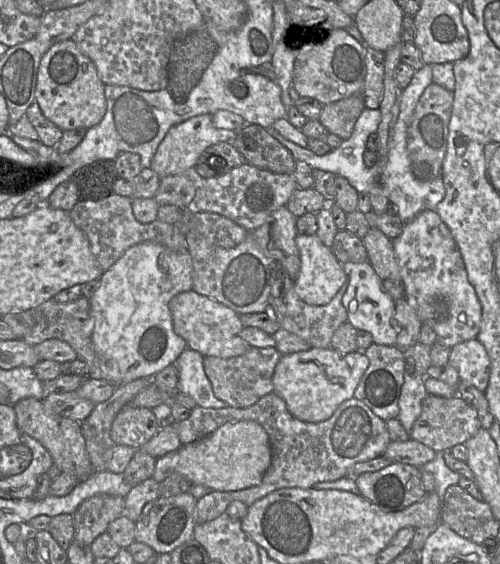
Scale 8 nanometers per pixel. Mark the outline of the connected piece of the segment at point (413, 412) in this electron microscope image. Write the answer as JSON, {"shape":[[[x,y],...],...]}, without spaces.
{"shape":[[[405,372],[397,418],[409,434],[422,412],[422,402],[427,395],[425,376],[412,376]]]}

